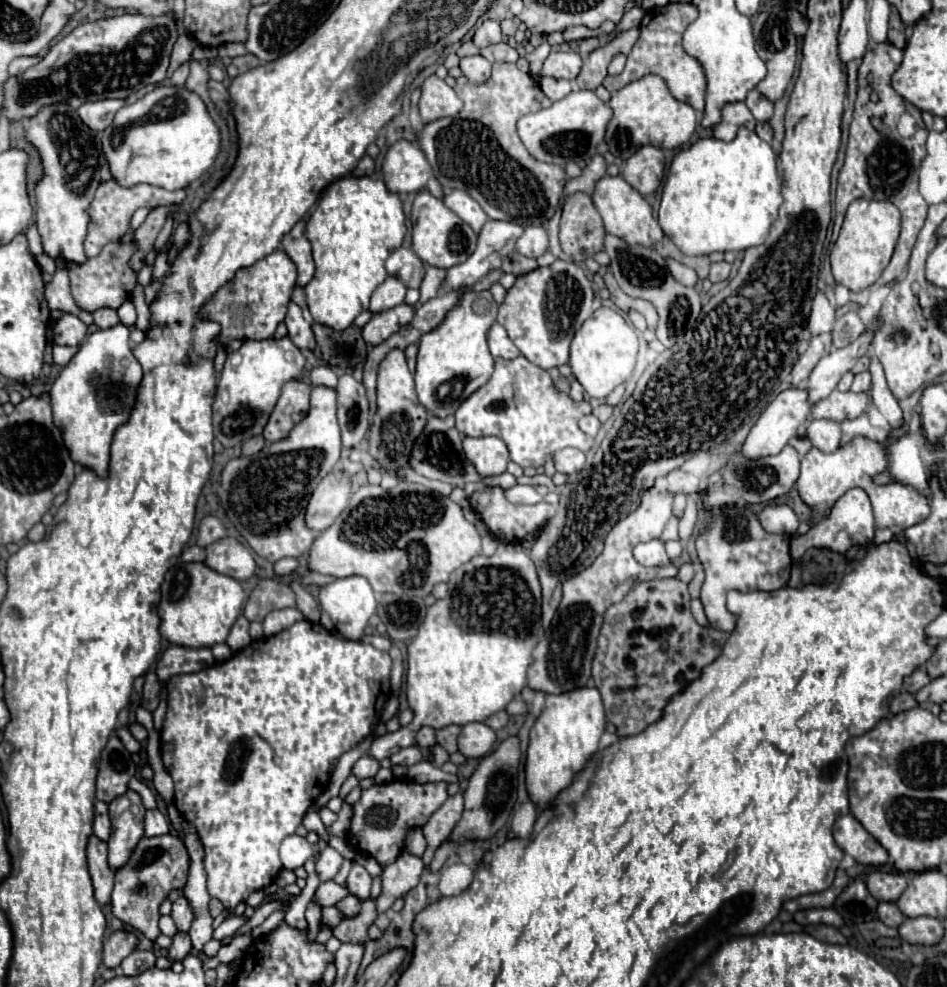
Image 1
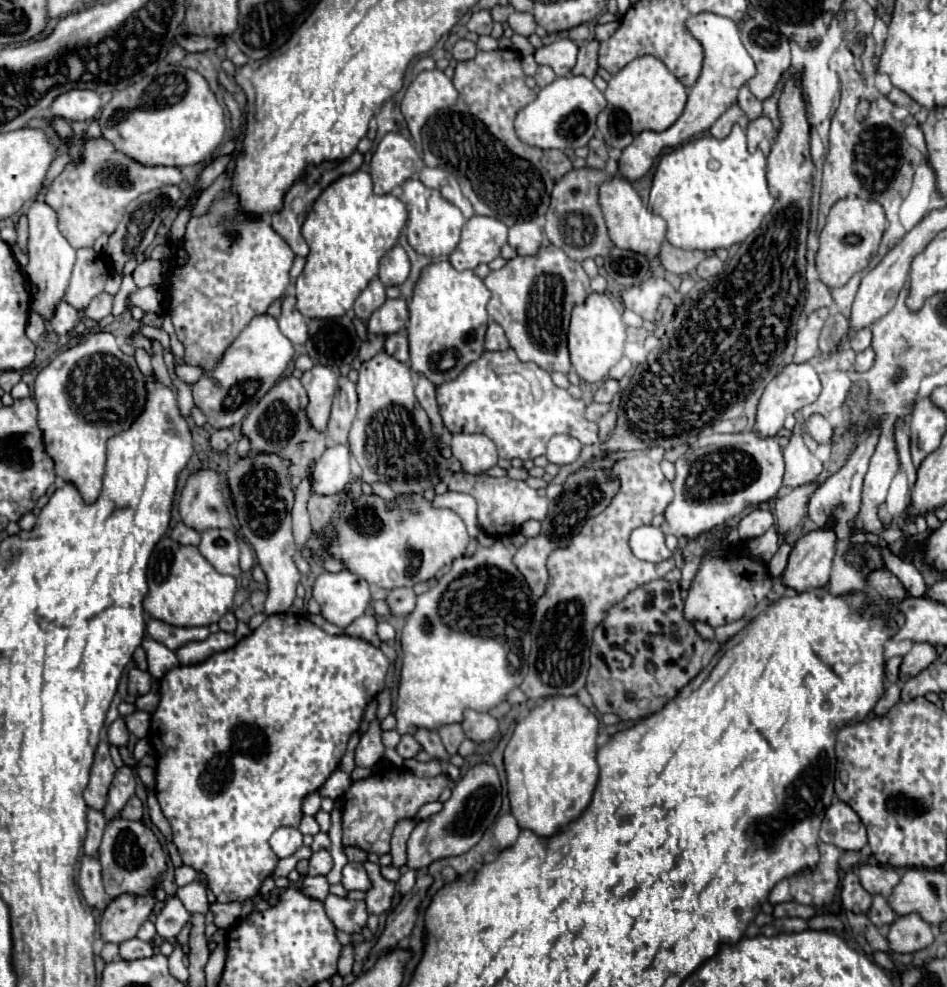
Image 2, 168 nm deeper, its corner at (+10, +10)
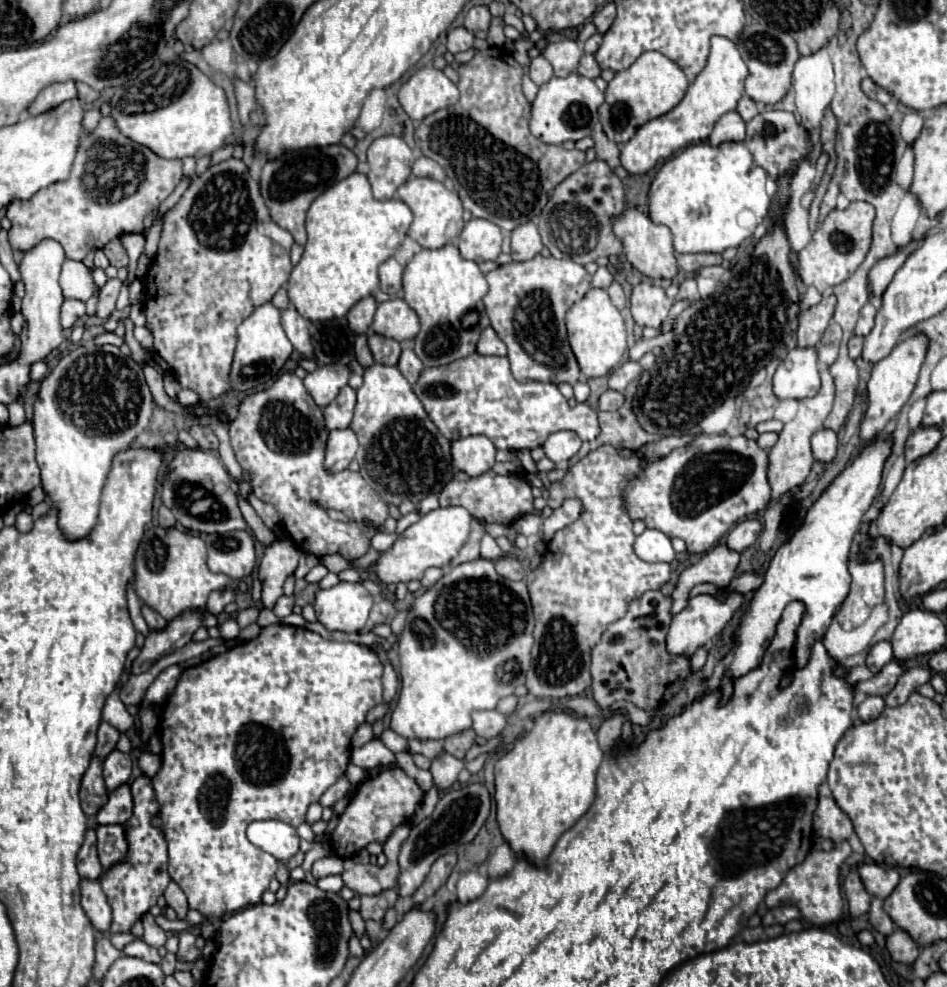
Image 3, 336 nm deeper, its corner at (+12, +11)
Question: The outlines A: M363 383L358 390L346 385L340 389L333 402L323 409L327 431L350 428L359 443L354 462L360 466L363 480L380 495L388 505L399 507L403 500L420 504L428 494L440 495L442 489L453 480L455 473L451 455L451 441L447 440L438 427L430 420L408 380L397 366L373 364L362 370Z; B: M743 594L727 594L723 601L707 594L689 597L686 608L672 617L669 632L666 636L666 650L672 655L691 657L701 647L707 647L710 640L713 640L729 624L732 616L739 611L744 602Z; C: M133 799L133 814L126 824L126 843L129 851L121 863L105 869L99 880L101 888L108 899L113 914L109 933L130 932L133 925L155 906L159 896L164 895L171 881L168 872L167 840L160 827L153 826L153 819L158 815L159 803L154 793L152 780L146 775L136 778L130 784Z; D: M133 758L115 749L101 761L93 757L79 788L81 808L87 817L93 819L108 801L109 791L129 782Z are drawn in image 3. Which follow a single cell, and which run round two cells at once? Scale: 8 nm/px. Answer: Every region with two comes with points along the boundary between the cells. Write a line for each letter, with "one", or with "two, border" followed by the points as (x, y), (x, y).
A: two, border (357, 390), (356, 403), (349, 427)
B: one
C: one
D: two, border (102, 761), (103, 782), (109, 790)

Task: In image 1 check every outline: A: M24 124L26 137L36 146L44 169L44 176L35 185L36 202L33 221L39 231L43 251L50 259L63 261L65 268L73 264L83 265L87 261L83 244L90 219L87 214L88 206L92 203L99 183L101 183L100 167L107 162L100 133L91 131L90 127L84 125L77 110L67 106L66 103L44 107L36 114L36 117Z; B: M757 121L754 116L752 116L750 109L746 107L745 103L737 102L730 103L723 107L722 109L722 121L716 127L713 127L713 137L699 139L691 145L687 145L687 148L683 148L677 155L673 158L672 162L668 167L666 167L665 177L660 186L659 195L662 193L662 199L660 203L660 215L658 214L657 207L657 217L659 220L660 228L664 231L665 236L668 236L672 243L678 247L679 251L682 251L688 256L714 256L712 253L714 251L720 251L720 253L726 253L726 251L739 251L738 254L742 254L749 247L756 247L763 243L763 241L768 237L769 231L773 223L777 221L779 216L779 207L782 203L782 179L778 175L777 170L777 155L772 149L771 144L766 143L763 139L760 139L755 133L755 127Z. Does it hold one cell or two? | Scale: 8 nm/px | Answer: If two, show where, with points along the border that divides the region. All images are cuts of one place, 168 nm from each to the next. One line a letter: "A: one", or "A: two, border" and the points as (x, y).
A: one
B: two, border (754, 130), (742, 126), (727, 141), (713, 137)

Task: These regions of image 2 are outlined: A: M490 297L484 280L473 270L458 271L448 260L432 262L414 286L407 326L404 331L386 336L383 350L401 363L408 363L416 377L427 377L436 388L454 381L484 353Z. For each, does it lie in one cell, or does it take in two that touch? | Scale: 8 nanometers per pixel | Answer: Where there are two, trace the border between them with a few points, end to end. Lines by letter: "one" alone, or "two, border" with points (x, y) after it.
A: two, border (405, 330), (408, 342), (408, 362)

